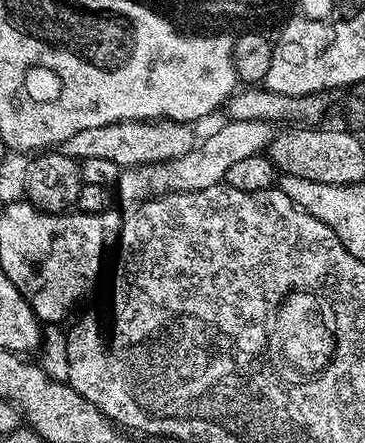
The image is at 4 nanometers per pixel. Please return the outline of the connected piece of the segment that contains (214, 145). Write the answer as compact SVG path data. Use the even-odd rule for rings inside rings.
M231 120L225 121L219 132L214 132L206 141L195 143L193 150L175 160L169 160L163 164L141 164L135 168L124 168L118 176L116 190L118 196L129 206L137 206L143 201L153 200L159 196L165 196L172 192L191 192L192 190L208 190L208 186L216 186L225 181L228 170L235 162L241 162L249 156L256 156L269 149L272 139L271 125L265 120Z

